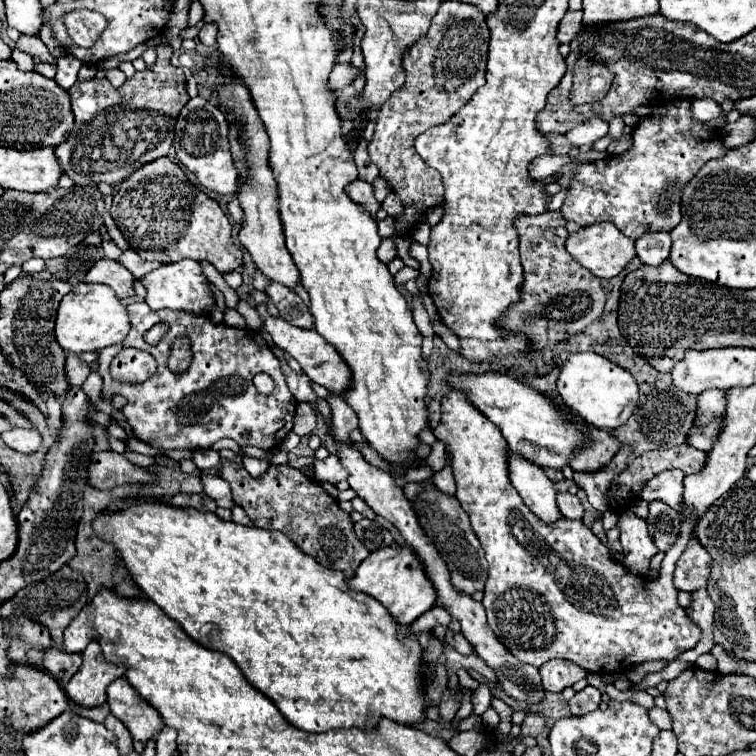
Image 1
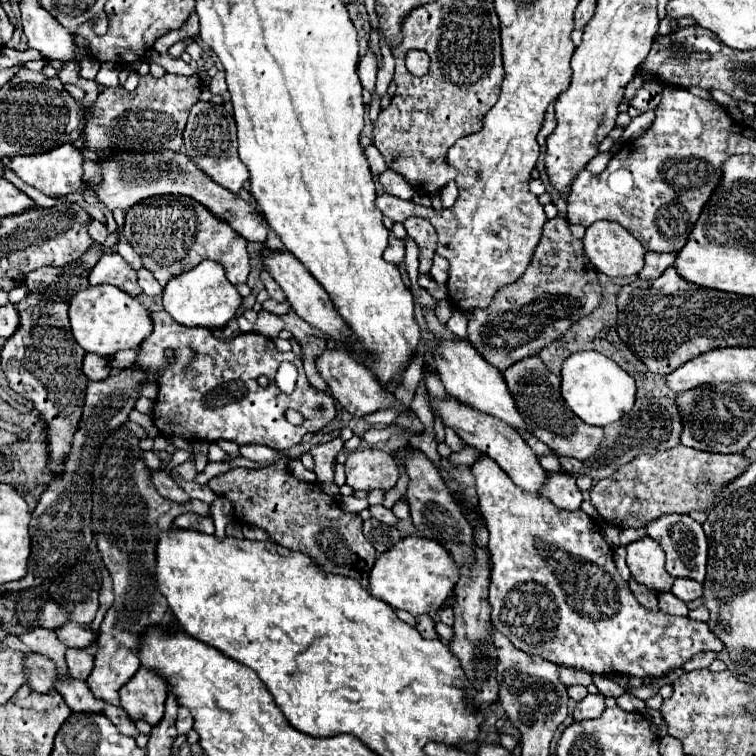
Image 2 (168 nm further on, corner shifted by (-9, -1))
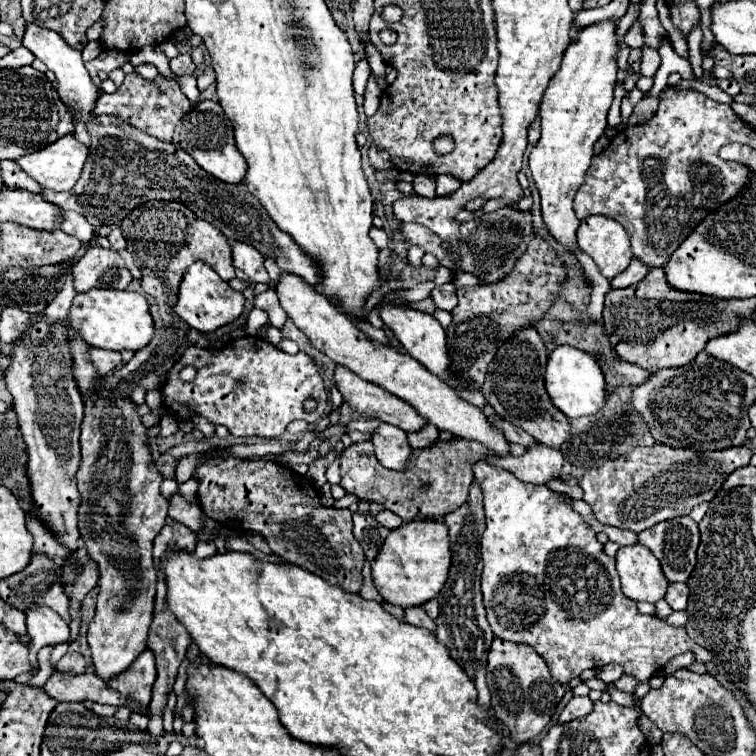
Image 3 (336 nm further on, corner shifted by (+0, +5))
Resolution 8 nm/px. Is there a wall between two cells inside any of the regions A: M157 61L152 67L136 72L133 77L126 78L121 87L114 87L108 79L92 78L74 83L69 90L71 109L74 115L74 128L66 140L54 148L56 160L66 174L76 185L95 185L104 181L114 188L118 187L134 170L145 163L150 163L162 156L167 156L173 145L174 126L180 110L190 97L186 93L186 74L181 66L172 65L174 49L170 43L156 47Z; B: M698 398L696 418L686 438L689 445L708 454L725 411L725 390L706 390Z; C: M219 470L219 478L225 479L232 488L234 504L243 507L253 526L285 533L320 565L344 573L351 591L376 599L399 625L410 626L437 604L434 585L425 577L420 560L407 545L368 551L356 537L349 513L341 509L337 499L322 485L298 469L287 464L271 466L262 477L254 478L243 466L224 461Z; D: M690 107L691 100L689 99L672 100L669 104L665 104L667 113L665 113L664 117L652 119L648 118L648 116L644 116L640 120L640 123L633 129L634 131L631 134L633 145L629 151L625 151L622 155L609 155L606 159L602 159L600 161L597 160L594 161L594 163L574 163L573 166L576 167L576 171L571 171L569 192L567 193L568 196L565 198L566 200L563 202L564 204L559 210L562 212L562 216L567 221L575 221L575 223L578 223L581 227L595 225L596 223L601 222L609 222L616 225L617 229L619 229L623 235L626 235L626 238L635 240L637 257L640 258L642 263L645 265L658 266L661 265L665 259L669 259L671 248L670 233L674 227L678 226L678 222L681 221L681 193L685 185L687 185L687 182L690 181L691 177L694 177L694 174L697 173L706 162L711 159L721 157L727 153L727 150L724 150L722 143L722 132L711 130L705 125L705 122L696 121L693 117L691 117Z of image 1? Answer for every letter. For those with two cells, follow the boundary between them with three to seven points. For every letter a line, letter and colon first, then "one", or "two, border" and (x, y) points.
A: one
B: two, border (720, 418), (716, 418), (703, 427), (693, 426)
C: two, border (371, 552), (358, 565), (349, 580)
D: two, border (670, 232), (665, 229), (647, 230), (635, 240)

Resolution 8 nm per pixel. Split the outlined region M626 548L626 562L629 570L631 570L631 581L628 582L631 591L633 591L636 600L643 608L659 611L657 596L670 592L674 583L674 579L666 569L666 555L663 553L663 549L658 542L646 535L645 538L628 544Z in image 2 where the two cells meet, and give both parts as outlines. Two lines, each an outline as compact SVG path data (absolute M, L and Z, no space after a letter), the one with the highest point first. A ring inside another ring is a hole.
M645 535L626 548L626 562L632 581L657 596L671 591L674 579L667 572L666 555L658 542Z
M629 581L629 586L631 591L633 591L634 596L639 605L641 605L646 610L659 611L658 607L658 597L655 593L650 593L648 589L638 584L638 582Z

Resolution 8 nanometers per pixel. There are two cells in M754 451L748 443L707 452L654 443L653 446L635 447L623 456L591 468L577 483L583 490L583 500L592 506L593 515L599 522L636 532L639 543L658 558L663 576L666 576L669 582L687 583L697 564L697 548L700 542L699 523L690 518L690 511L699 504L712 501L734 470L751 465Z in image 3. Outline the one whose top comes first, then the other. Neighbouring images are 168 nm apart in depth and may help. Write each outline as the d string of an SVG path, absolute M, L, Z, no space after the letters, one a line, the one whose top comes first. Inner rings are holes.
M654 443L635 447L623 456L591 468L577 483L583 490L583 500L592 506L599 522L632 530L637 535L654 524L689 515L694 507L712 501L734 470L752 464L754 451L748 443L707 452Z
M684 515L654 524L654 527L637 534L639 543L658 558L663 576L666 576L669 582L687 583L690 579L697 564L697 548L700 542L698 526L699 523L694 522L689 515Z

